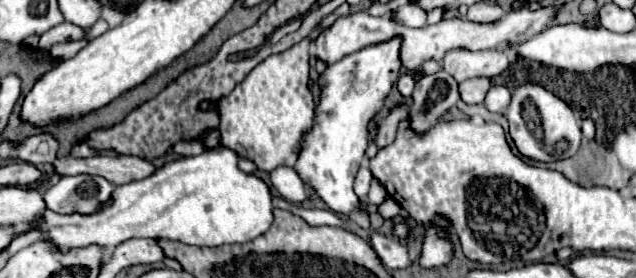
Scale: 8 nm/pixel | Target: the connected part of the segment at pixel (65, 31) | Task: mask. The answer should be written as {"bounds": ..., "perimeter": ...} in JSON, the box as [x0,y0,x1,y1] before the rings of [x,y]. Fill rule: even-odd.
{"bounds":[39,22,83,52],"perimeter":[[[63,22],[55,28],[51,28],[49,32],[45,32],[41,38],[39,38],[39,50],[43,52],[49,52],[53,44],[59,44],[59,42],[71,42],[71,40],[81,40],[83,38],[83,30],[75,24],[69,24],[69,22]]]}

